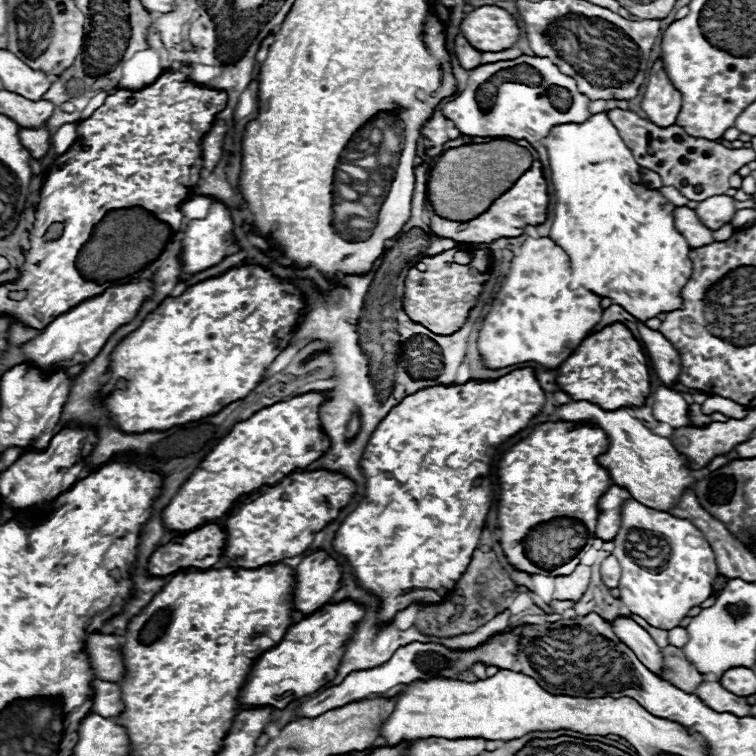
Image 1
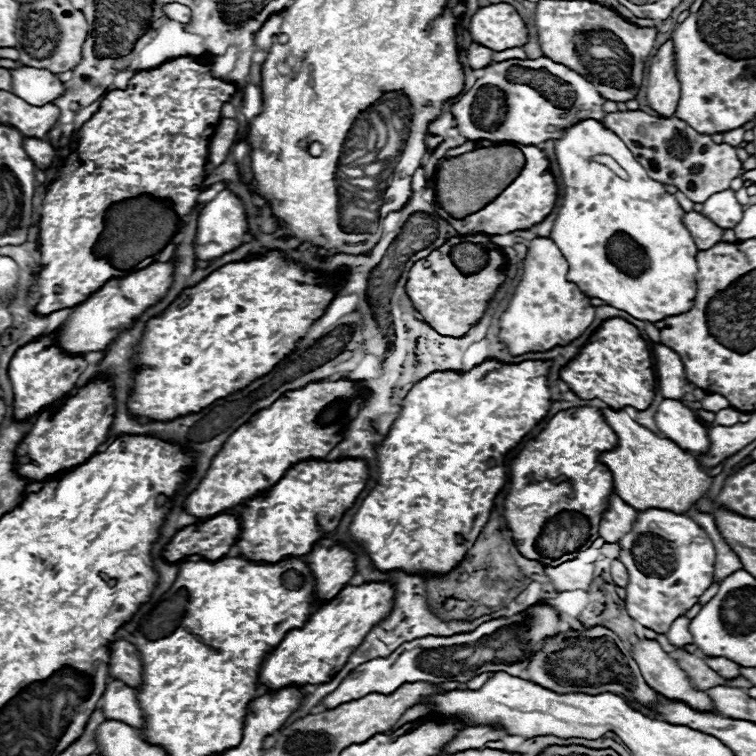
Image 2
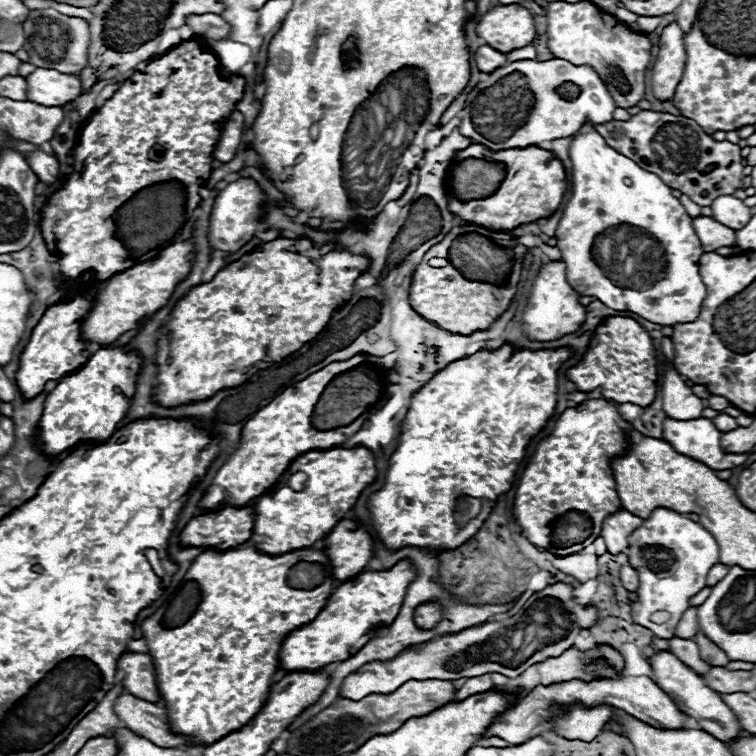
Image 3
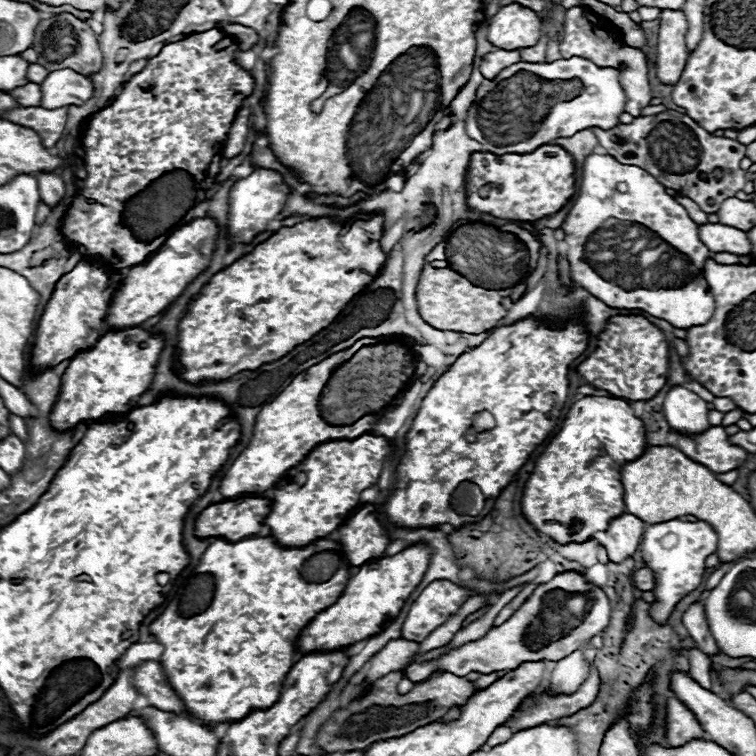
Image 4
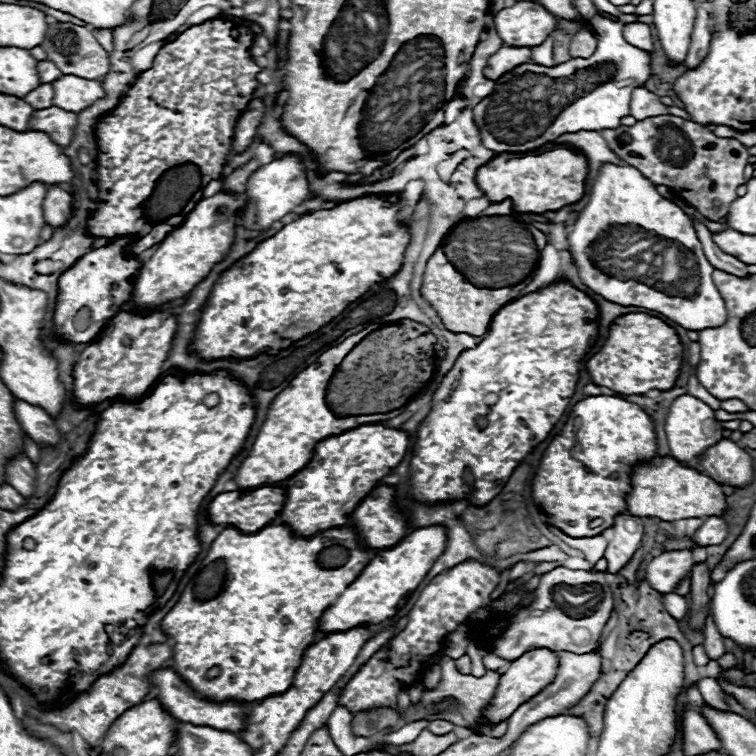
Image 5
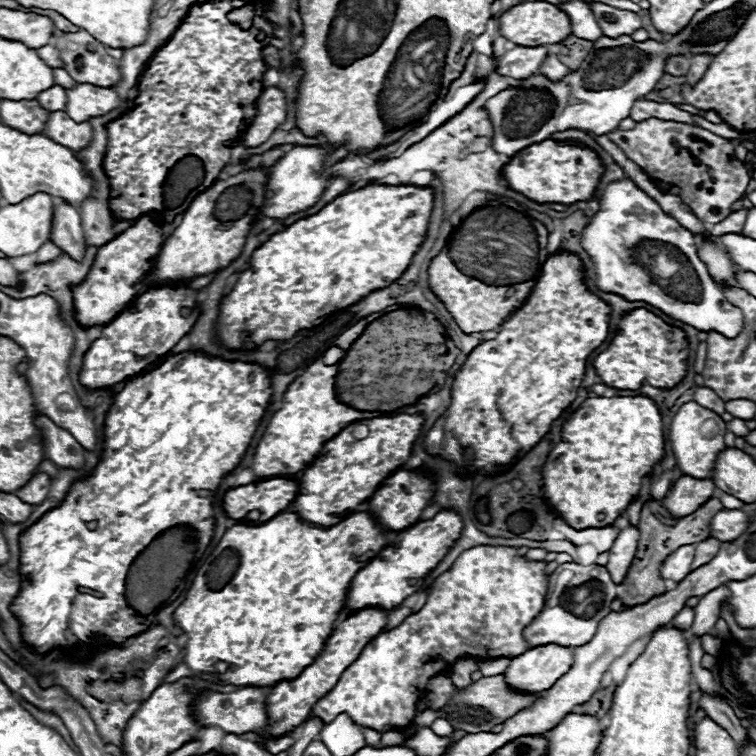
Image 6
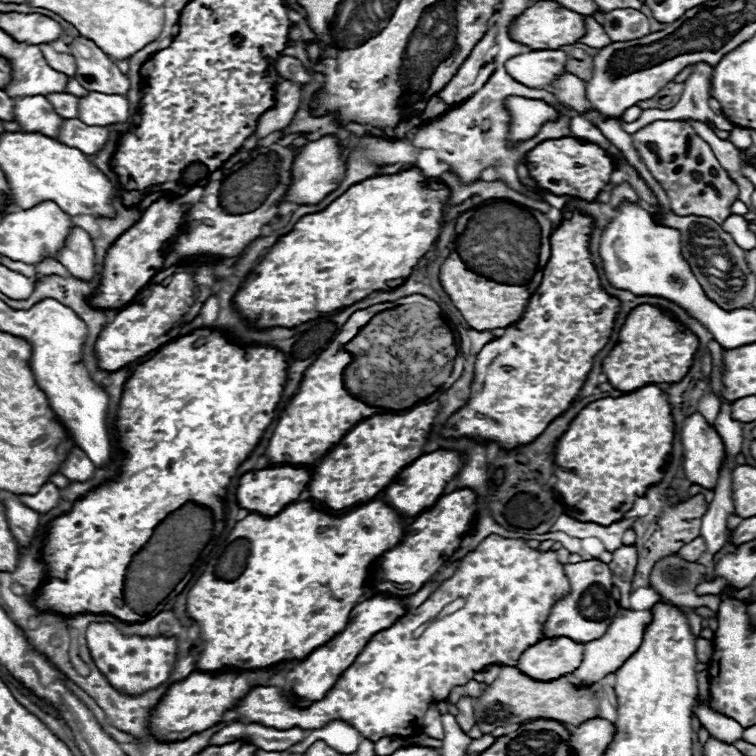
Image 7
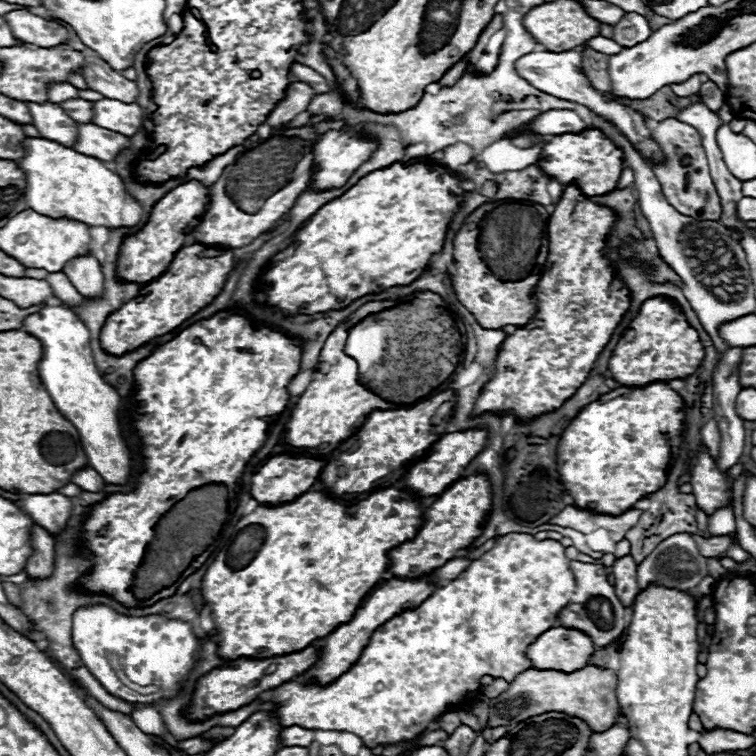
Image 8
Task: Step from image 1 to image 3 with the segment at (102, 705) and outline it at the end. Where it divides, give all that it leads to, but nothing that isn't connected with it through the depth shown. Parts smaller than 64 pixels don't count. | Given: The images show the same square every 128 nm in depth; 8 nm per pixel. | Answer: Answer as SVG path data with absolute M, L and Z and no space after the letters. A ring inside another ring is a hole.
M124 692L116 698L114 712L120 718L122 726L130 728L132 732L148 738L158 746L164 746L164 748L186 746L184 736L174 736L170 732L166 710L160 708L158 704L152 704L148 700L142 700Z

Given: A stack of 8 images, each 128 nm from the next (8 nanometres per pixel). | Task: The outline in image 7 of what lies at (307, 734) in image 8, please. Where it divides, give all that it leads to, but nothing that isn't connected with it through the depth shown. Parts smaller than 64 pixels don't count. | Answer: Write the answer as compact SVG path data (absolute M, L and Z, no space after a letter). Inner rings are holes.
M232 722L226 728L222 728L218 734L212 736L212 744L228 744L236 740L252 742L258 748L266 748L266 752L282 752L290 746L302 742L306 738L306 730L302 728L290 728L290 730L276 730L266 728L260 724L238 724Z

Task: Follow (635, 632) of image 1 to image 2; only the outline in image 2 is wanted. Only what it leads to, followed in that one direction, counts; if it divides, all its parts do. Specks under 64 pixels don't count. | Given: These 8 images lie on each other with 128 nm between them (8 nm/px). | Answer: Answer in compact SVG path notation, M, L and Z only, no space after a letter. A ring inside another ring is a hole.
M638 638L636 644L632 646L632 656L640 666L640 672L644 676L644 680L650 684L650 688L654 688L656 692L662 692L662 696L670 696L670 700L686 700L686 704L690 704L692 708L702 708L702 712L716 712L714 704L710 702L710 698L702 692L702 690L694 690L688 676L678 668L676 660L670 658L656 640L648 640L648 638Z

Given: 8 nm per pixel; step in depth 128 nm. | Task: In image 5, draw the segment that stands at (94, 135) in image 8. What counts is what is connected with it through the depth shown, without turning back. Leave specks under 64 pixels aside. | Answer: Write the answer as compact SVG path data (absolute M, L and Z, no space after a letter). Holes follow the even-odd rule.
M50 106L50 108L34 110L32 116L28 118L28 126L42 128L42 132L46 132L50 140L54 140L54 144L66 146L72 140L72 130L76 126L76 114Z

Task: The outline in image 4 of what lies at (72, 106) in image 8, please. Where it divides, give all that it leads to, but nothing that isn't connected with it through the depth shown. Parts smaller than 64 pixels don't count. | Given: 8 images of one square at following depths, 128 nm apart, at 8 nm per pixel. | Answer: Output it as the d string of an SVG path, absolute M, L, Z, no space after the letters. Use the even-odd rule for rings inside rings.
M28 82L24 86L18 86L14 90L8 92L20 106L38 106L40 104L40 98L42 98L42 92L40 92L40 86L34 84L34 82Z

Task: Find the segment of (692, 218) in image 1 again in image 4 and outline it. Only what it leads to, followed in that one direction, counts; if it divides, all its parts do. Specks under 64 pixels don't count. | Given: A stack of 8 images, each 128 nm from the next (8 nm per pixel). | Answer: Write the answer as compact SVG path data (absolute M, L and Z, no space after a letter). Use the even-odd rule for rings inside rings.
M700 224L700 240L710 248L710 252L730 252L730 254L750 254L752 244L746 232L724 226L724 224Z

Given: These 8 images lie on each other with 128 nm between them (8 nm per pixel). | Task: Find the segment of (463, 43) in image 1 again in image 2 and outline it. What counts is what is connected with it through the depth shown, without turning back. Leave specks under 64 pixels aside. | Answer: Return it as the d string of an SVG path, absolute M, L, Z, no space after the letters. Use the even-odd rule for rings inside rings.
M472 42L466 50L466 58L468 58L468 66L478 70L478 68L486 68L486 64L492 62L492 50L486 46L480 46L476 42Z

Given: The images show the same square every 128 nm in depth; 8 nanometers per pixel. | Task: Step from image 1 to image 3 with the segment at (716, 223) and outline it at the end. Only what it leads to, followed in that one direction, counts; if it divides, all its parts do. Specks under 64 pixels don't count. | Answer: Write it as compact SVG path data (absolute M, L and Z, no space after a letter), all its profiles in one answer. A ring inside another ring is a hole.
M718 196L710 208L712 208L714 220L718 220L720 224L726 224L728 228L734 228L734 230L746 226L748 220L752 218L750 208L744 206L744 202L734 196Z

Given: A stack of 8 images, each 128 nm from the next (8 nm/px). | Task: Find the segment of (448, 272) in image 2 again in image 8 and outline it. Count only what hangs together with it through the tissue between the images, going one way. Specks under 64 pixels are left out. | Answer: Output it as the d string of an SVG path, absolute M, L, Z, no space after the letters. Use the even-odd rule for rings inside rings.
M494 202L482 204L480 208L476 208L462 224L462 228L456 232L454 238L454 270L452 270L452 288L454 294L458 298L458 302L462 306L466 306L466 310L476 318L476 322L482 328L504 328L504 326L524 326L532 320L534 312L536 312L536 304L532 298L532 290L538 284L540 276L532 274L520 282L502 282L498 280L490 268L482 262L480 252L478 252L478 228L480 228L480 220L486 212L490 212L492 208L496 208Z

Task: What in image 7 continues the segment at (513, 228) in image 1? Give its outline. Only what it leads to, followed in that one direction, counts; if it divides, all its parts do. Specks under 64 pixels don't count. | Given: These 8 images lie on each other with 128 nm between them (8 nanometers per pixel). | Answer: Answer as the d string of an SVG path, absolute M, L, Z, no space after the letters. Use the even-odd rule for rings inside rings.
M572 136L540 142L526 154L526 166L538 190L580 200L594 200L598 192L610 182L610 174L614 172L614 160L606 154L606 150L602 150L598 144Z

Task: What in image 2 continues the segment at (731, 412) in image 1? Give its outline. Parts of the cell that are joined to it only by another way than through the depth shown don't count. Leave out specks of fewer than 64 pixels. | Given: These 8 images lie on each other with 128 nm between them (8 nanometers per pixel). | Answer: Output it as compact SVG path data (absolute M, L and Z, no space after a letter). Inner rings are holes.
M708 394L704 400L702 400L702 410L708 410L708 412L718 412L722 408L730 408L730 402L720 396L720 394Z

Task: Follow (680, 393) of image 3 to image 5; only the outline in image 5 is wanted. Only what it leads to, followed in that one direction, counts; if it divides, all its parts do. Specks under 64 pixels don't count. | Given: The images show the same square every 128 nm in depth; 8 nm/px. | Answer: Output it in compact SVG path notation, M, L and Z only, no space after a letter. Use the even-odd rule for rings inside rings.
M682 394L668 408L666 436L668 436L668 444L670 444L670 454L676 460L688 464L692 458L700 456L708 446L716 444L722 438L722 426L720 426L720 420L716 420L714 410L708 404L704 404L702 400L690 396L690 394Z

